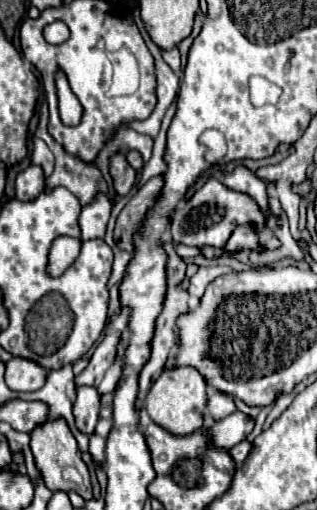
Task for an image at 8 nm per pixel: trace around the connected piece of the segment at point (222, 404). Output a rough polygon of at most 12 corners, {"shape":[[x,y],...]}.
{"shape":[[215,392],[207,398],[207,412],[221,420],[235,410],[233,396]]}

